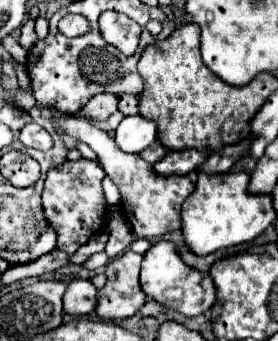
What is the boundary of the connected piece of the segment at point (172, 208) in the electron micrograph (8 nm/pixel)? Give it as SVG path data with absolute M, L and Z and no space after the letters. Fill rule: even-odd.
M49 107L49 111L61 131L65 131L67 135L75 137L77 141L89 145L95 151L101 167L105 169L105 173L117 185L117 189L121 193L121 207L125 211L125 219L129 221L129 225L133 227L133 233L137 237L145 237L149 241L155 241L171 231L181 229L181 205L195 191L195 185L189 181L187 175L173 175L173 177L157 175L153 165L143 161L139 153L121 151L117 147L117 143L113 141L113 137L107 131L93 125L91 121L87 121L83 117L65 115L53 107ZM117 177L123 177L123 179L117 181Z

